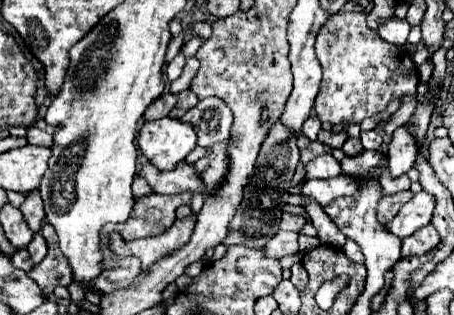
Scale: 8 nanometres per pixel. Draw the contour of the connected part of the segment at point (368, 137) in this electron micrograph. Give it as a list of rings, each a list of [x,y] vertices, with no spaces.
[[[367,130],[367,132],[361,132],[361,144],[367,150],[379,150],[381,144],[383,144],[383,138],[375,130]]]

